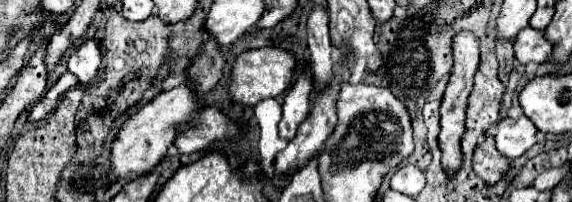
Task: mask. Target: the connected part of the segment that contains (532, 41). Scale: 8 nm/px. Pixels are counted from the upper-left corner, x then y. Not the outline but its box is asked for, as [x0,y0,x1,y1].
[515,26,551,64]

